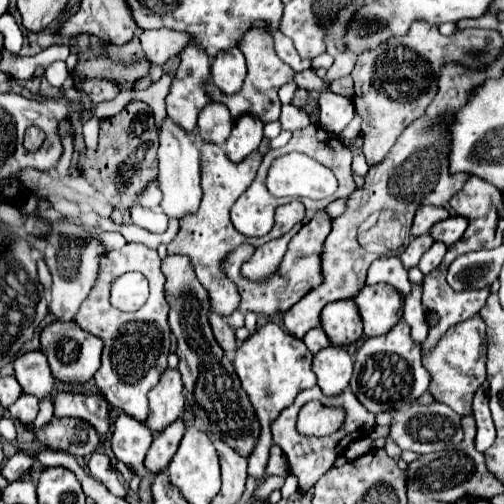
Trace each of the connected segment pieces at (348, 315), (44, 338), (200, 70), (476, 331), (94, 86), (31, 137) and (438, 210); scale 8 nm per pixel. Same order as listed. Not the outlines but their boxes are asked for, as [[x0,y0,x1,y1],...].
[[322,299,364,345],[40,321,102,385],[166,47,212,133],[422,315,486,415],[76,79,118,103],[24,127,44,151],[412,207,448,237]]

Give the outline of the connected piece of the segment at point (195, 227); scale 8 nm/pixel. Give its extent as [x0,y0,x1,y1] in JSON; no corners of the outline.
[168,143,306,317]

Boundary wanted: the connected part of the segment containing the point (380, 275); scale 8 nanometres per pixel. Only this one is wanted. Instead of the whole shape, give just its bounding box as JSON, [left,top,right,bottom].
[366,257,412,295]

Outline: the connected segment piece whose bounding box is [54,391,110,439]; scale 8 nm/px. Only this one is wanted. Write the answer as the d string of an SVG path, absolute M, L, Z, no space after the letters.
M58 393L54 399L56 417L76 417L90 423L100 439L110 431L110 411L104 397L82 393Z

